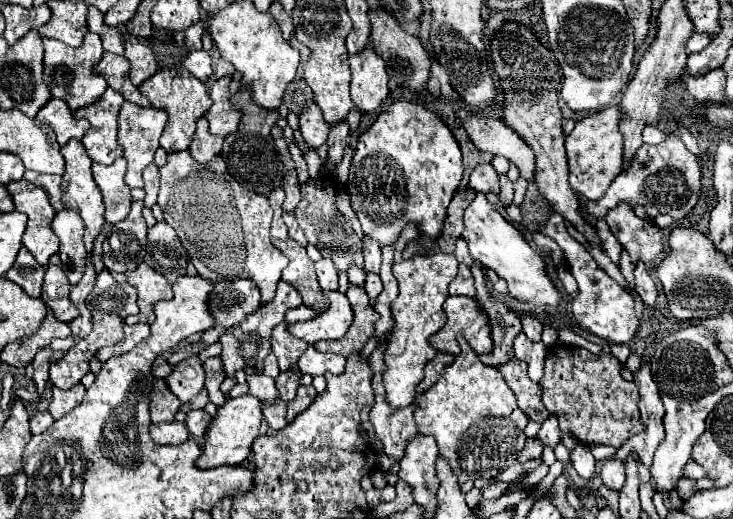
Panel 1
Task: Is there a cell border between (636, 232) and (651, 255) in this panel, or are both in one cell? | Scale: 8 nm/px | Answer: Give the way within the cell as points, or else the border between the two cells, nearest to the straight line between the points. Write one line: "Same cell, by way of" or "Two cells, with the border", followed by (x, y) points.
Same cell, by way of (649, 243)

